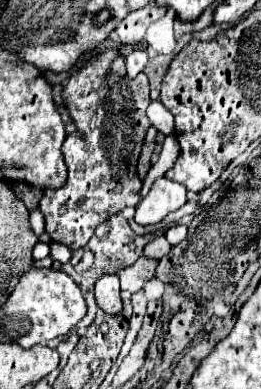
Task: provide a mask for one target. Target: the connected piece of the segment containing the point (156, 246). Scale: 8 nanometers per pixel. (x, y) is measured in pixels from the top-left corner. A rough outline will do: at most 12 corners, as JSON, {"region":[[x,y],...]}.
{"region":[[161,237],[147,243],[143,253],[161,259],[171,251],[169,241]]}

